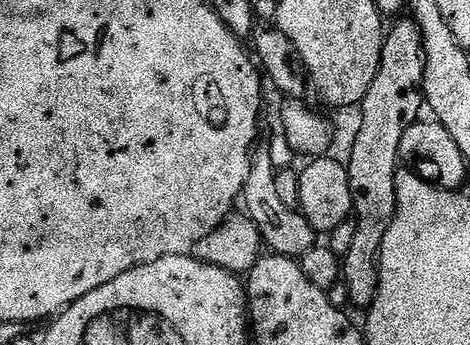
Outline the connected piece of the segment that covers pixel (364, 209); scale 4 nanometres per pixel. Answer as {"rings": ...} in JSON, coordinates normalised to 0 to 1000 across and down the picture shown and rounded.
{"rings":[[[857,46],[847,58],[851,64],[830,67],[828,84],[821,90],[815,113],[815,136],[811,139],[811,186],[802,197],[802,220],[794,220],[794,243],[785,243],[785,267],[777,267],[768,299],[768,322],[772,333],[764,342],[764,380],[755,388],[755,414],[747,423],[747,461],[736,461],[738,507],[743,510],[743,545],[747,548],[747,606],[751,612],[751,641],[760,661],[760,675],[751,681],[751,707],[743,716],[743,730],[728,739],[726,748],[726,814],[743,835],[743,878],[749,890],[772,887],[770,893],[787,893],[794,870],[802,858],[802,835],[806,832],[806,733],[811,730],[811,707],[819,696],[819,672],[828,672],[828,649],[840,623],[840,594],[845,591],[845,568],[840,565],[840,496],[853,481],[853,426],[857,420],[857,397],[879,357],[894,351],[896,333],[902,328],[904,299],[900,293],[900,130],[896,128],[896,93],[887,81],[883,55],[872,46]]]}

